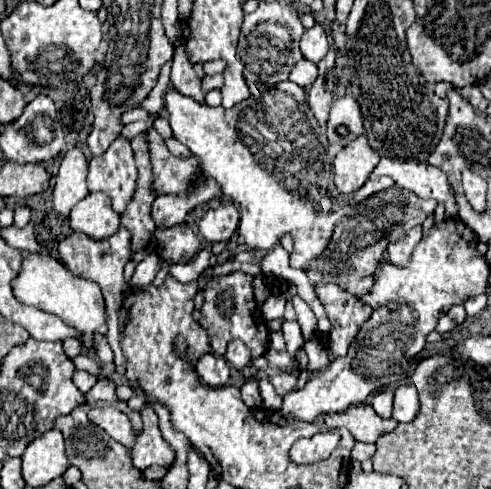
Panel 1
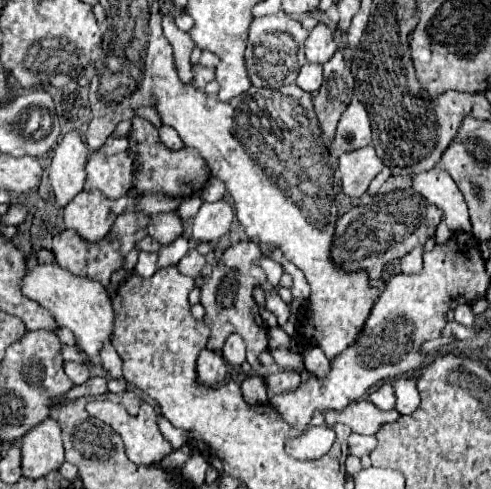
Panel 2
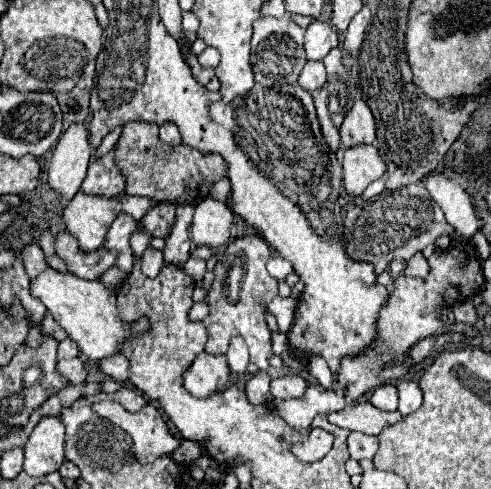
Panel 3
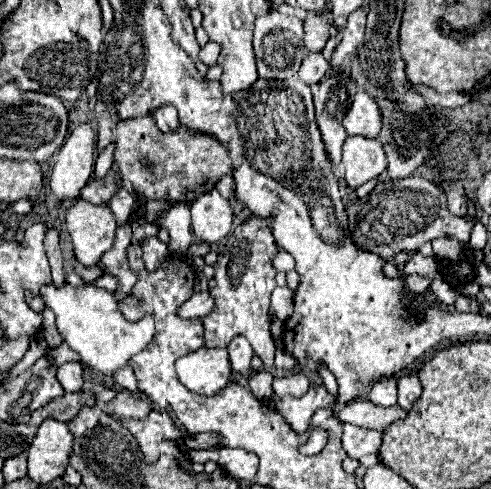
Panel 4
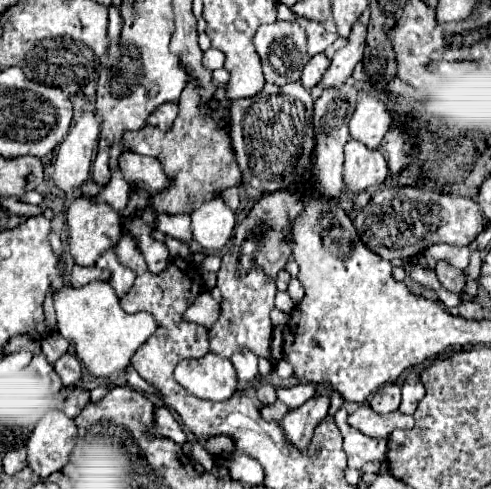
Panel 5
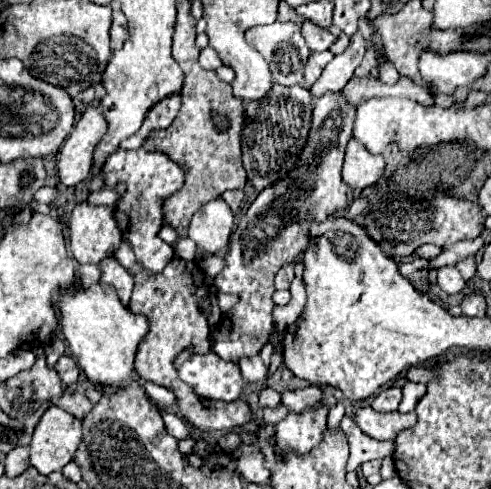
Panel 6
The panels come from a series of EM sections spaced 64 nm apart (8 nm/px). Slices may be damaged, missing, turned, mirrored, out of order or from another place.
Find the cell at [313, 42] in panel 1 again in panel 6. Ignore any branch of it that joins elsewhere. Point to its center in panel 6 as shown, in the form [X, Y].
[319, 39]

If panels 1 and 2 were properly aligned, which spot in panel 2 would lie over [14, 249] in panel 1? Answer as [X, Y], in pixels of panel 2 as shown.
[10, 243]

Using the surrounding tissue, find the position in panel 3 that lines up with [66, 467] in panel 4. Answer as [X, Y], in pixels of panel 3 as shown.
[65, 461]

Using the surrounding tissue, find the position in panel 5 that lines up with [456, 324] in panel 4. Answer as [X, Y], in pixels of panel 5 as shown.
[457, 330]

